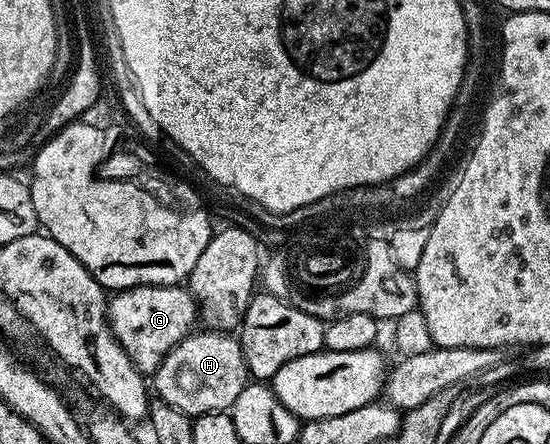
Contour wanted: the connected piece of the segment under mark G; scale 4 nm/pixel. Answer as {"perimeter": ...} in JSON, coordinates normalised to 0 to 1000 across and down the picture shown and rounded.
{"perimeter":[[[255,642],[244,651],[222,651],[195,678],[198,734],[209,764],[231,791],[238,818],[260,845],[278,845],[296,818],[296,809],[335,759],[353,748],[362,723],[362,687],[351,676],[342,649],[329,642]]]}

